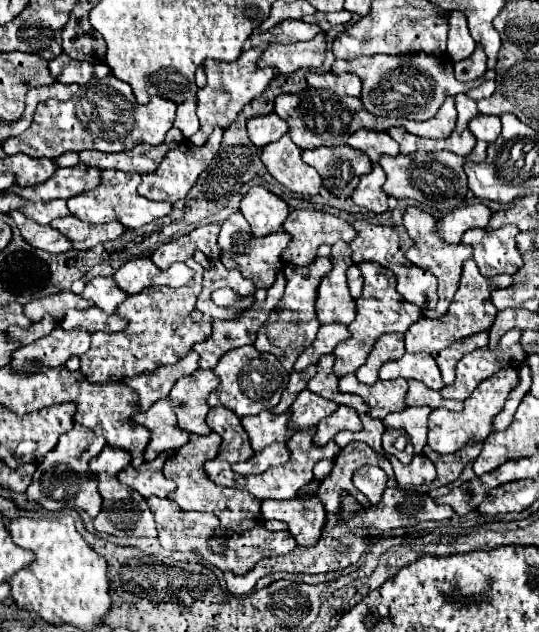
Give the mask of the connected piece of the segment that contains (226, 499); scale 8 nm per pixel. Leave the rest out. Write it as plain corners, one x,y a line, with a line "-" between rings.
210,432
208,436
190,434
190,440
164,462
164,476
176,482
176,490
170,492
168,498
172,502
176,502
182,510
214,514
220,520
220,530
236,530
236,534
242,534
244,530
264,524
264,518
260,514
260,500
244,490
216,486
208,478
208,474
204,470
204,460
214,458
218,454
220,442
222,442
222,438
216,432

